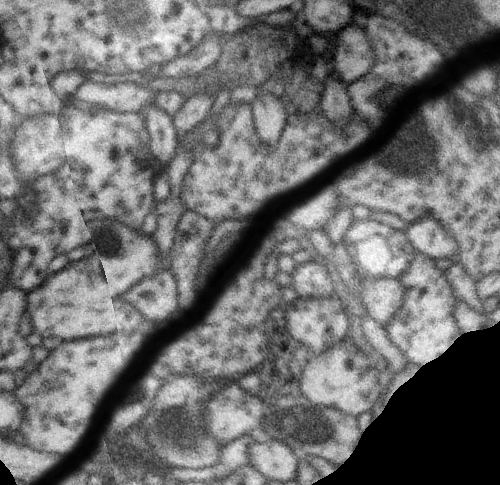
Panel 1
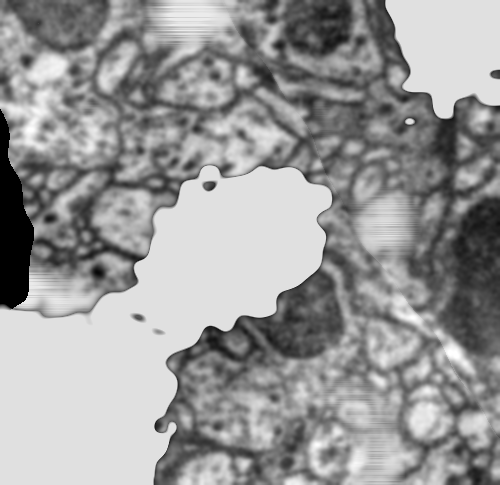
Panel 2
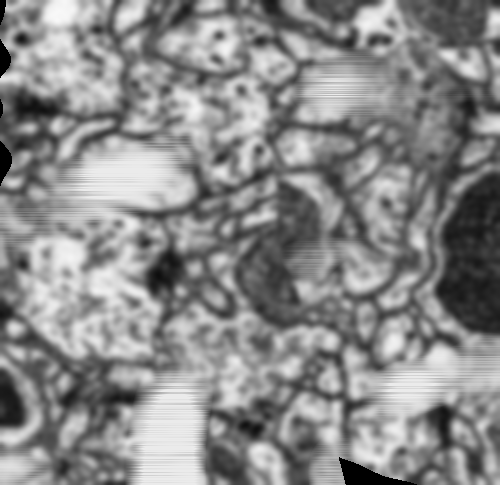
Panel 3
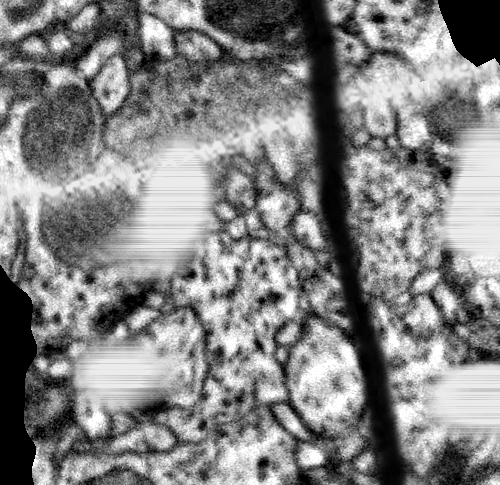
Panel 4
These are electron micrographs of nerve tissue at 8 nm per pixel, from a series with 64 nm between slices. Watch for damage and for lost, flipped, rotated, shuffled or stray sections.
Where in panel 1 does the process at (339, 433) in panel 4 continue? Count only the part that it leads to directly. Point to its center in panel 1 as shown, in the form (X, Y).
(98, 296)

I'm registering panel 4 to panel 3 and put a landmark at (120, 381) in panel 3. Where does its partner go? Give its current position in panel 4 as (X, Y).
(459, 316)

